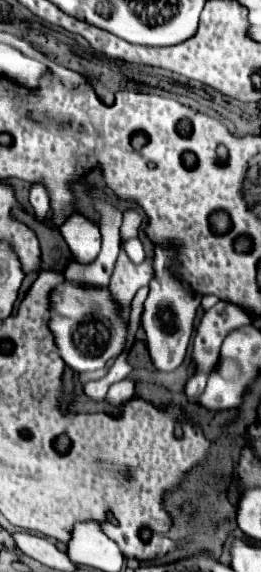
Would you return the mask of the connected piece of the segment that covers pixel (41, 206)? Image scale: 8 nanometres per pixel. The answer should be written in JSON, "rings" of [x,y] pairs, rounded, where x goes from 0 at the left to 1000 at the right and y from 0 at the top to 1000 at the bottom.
{"rings":[[[157,318],[119,322],[119,332],[111,332],[111,353],[119,353],[126,367],[134,367],[134,378],[142,378],[149,385],[165,385],[172,374],[188,371],[188,339],[180,339],[172,322],[157,322]]]}

